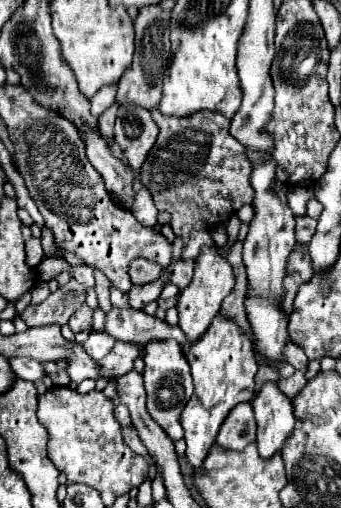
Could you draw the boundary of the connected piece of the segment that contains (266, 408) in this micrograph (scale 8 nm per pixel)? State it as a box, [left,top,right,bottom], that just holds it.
[252,382,294,458]

